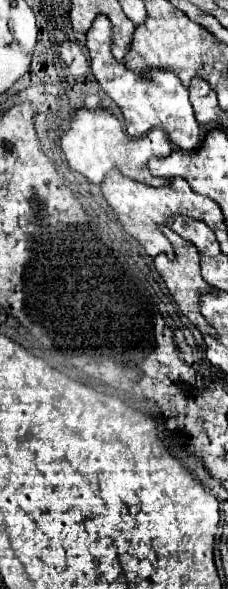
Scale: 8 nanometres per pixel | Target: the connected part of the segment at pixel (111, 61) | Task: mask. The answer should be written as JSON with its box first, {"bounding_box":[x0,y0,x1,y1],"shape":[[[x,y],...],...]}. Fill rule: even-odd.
{"bounding_box":[87,16,201,152],"shape":[[[97,16],[87,32],[87,50],[91,56],[91,70],[101,88],[121,108],[127,124],[127,132],[135,138],[159,128],[185,152],[193,152],[201,146],[201,126],[195,120],[193,106],[189,102],[189,90],[177,80],[173,72],[149,72],[147,76],[135,76],[125,64],[119,64],[111,54],[111,22],[107,16]]]}

